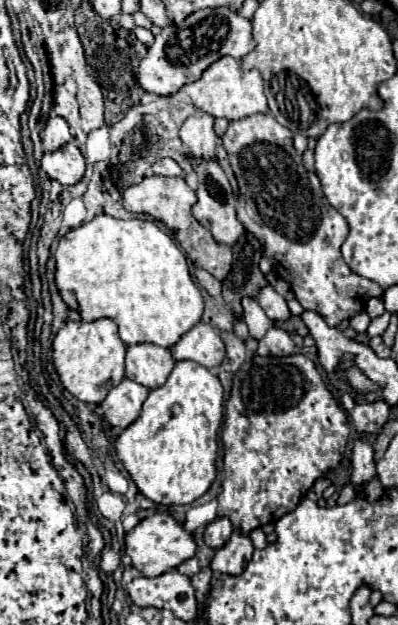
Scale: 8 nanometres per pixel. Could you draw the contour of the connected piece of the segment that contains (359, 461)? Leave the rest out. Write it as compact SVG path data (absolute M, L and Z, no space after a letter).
M358 438L354 442L354 450L352 450L352 484L356 488L360 488L374 474L376 474L374 448L372 448L372 444L368 440Z

